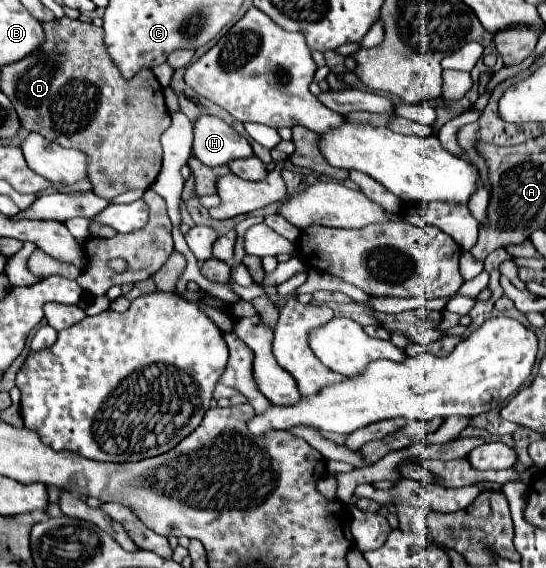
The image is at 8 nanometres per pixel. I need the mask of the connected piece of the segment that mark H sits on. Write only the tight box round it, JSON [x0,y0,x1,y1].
[192,115,252,167]

